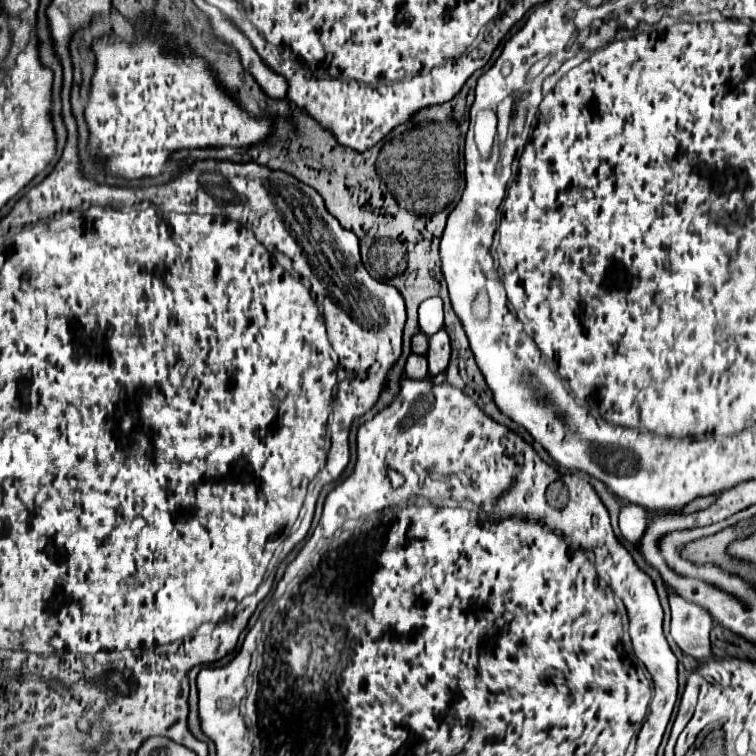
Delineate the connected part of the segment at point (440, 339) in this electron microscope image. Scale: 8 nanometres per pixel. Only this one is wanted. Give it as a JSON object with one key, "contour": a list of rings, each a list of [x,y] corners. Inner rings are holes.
{"contour":[[[440,330],[434,336],[430,336],[430,348],[428,348],[426,358],[428,358],[428,364],[430,364],[430,378],[436,378],[438,374],[448,370],[450,338],[448,338],[446,330]]]}

